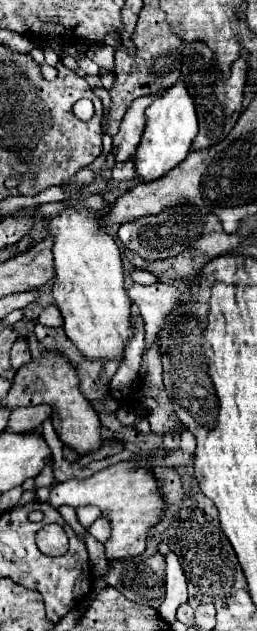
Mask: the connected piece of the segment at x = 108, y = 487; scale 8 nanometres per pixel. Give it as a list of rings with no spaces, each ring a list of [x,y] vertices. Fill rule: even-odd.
[[[125,460],[107,466],[101,472],[95,472],[91,478],[85,480],[67,480],[63,484],[55,484],[49,494],[49,504],[53,508],[59,508],[63,504],[67,506],[97,506],[101,508],[103,516],[109,518],[113,536],[105,544],[105,552],[109,560],[137,556],[145,548],[147,532],[151,526],[159,524],[165,512],[165,498],[161,494],[161,484],[153,476],[151,466],[141,466],[135,460]]]

